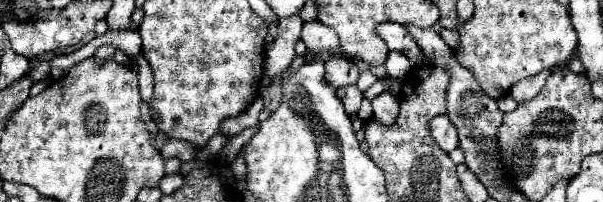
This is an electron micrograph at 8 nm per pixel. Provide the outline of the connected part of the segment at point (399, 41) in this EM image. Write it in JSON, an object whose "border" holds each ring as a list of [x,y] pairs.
{"border":[[[383,21],[377,25],[377,35],[387,43],[387,47],[391,51],[401,51],[405,53],[413,63],[421,63],[423,61],[423,53],[421,49],[417,47],[417,43],[407,35],[405,27],[399,25],[399,23],[393,23],[393,21]]]}

